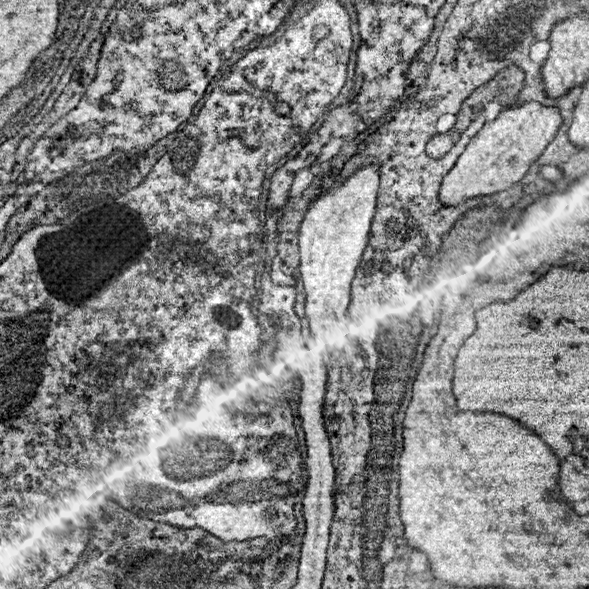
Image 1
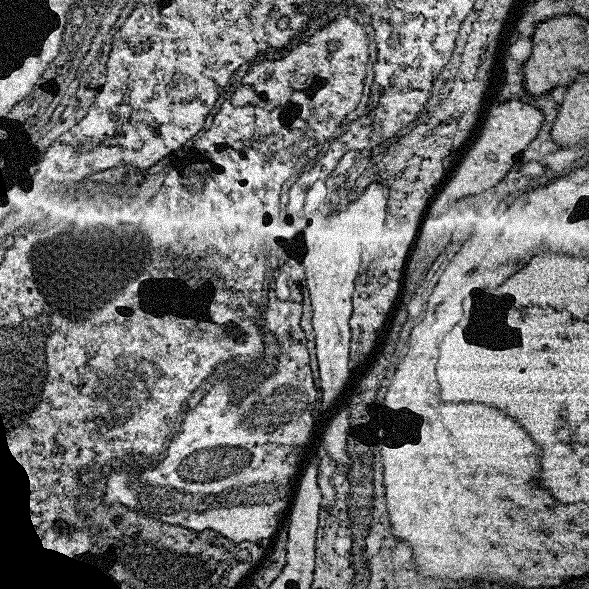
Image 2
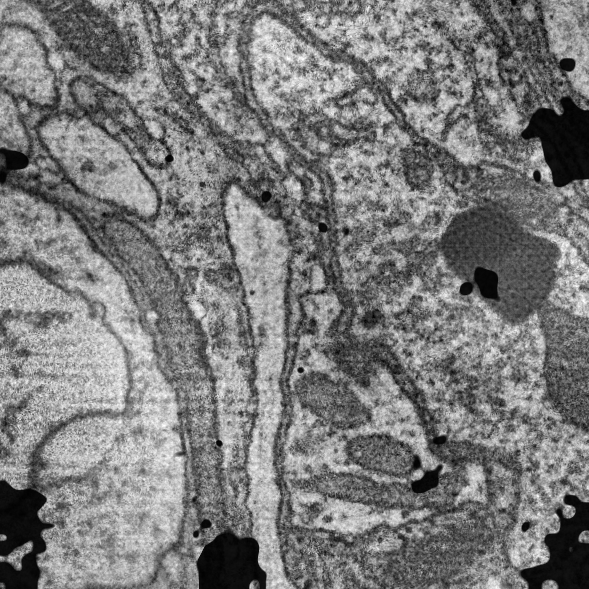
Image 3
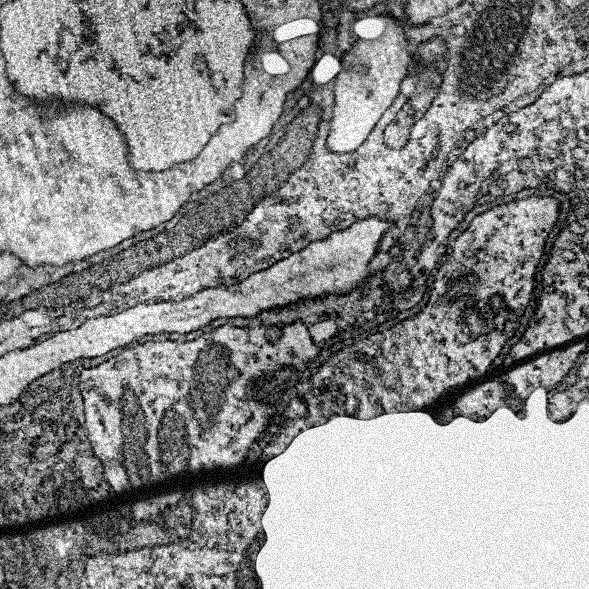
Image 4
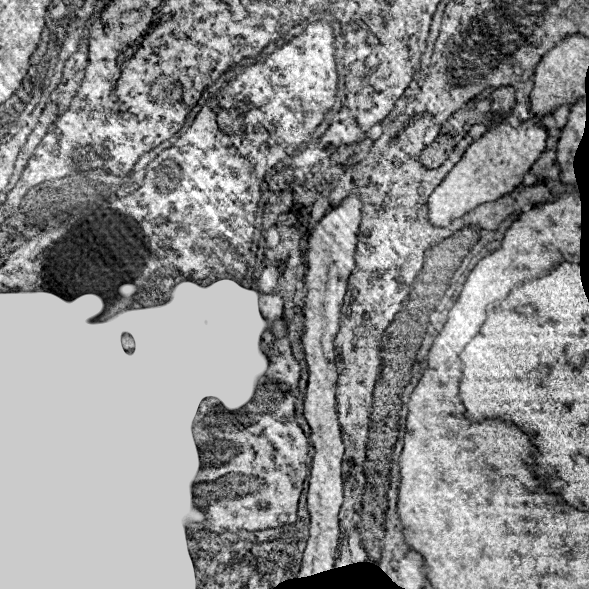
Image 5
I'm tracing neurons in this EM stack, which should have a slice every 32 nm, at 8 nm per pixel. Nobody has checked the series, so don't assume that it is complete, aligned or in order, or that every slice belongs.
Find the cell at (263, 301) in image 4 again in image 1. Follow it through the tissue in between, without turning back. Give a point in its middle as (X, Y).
(331, 240)

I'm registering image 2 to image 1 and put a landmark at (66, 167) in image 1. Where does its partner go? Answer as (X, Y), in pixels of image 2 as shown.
(74, 177)

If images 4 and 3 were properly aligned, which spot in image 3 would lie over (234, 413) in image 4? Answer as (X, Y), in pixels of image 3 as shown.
(366, 387)

